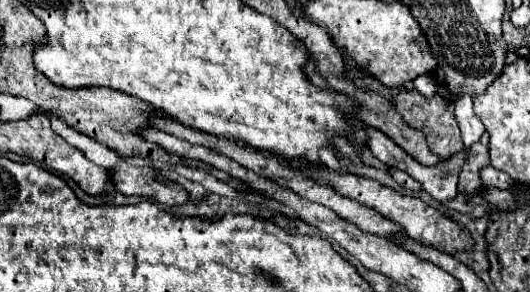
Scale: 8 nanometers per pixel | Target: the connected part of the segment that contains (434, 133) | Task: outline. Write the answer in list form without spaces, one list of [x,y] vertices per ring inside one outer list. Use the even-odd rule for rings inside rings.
[[[414,89],[410,91],[402,91],[400,95],[394,97],[396,101],[396,109],[400,111],[400,115],[408,121],[410,127],[416,127],[420,131],[424,131],[426,135],[426,141],[428,141],[428,147],[440,155],[440,157],[450,157],[454,153],[458,153],[460,149],[464,149],[464,143],[460,139],[460,129],[456,125],[456,119],[454,119],[454,109],[452,109],[452,103],[448,103],[444,97],[440,95],[434,95],[428,99],[418,95]]]

